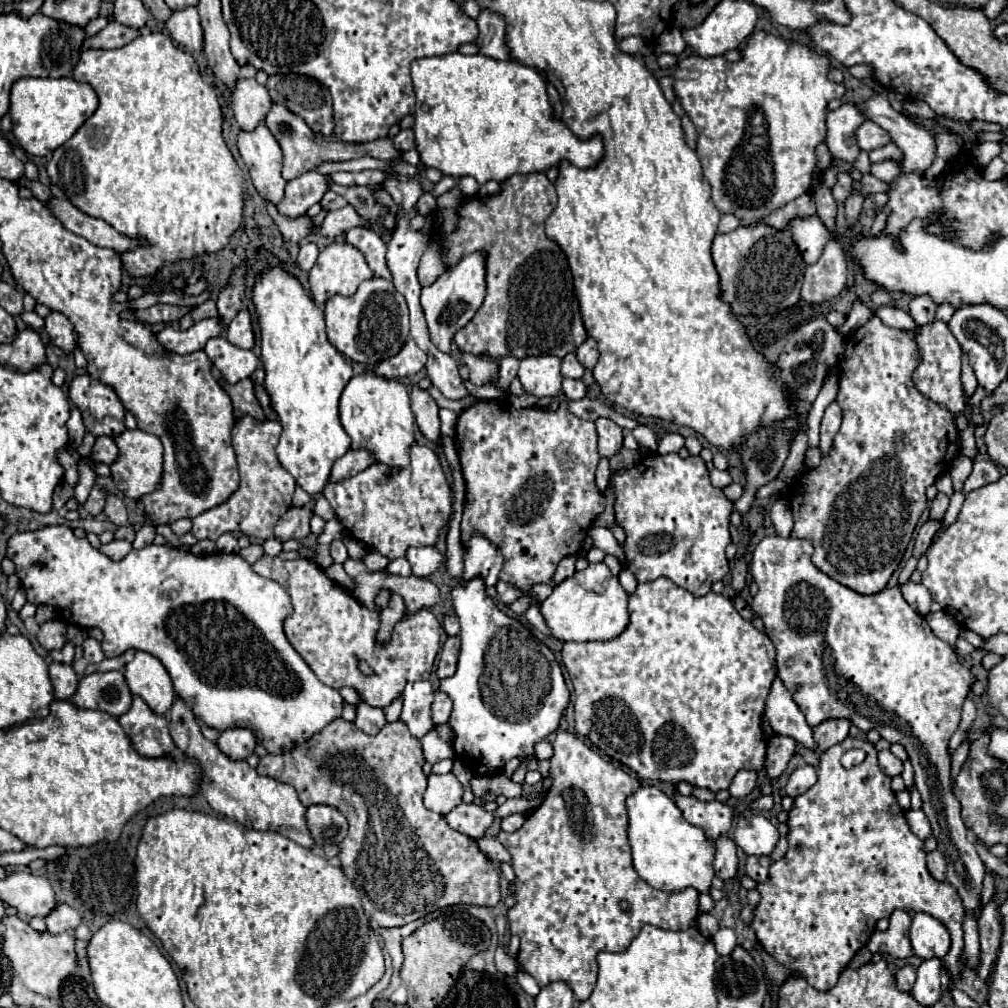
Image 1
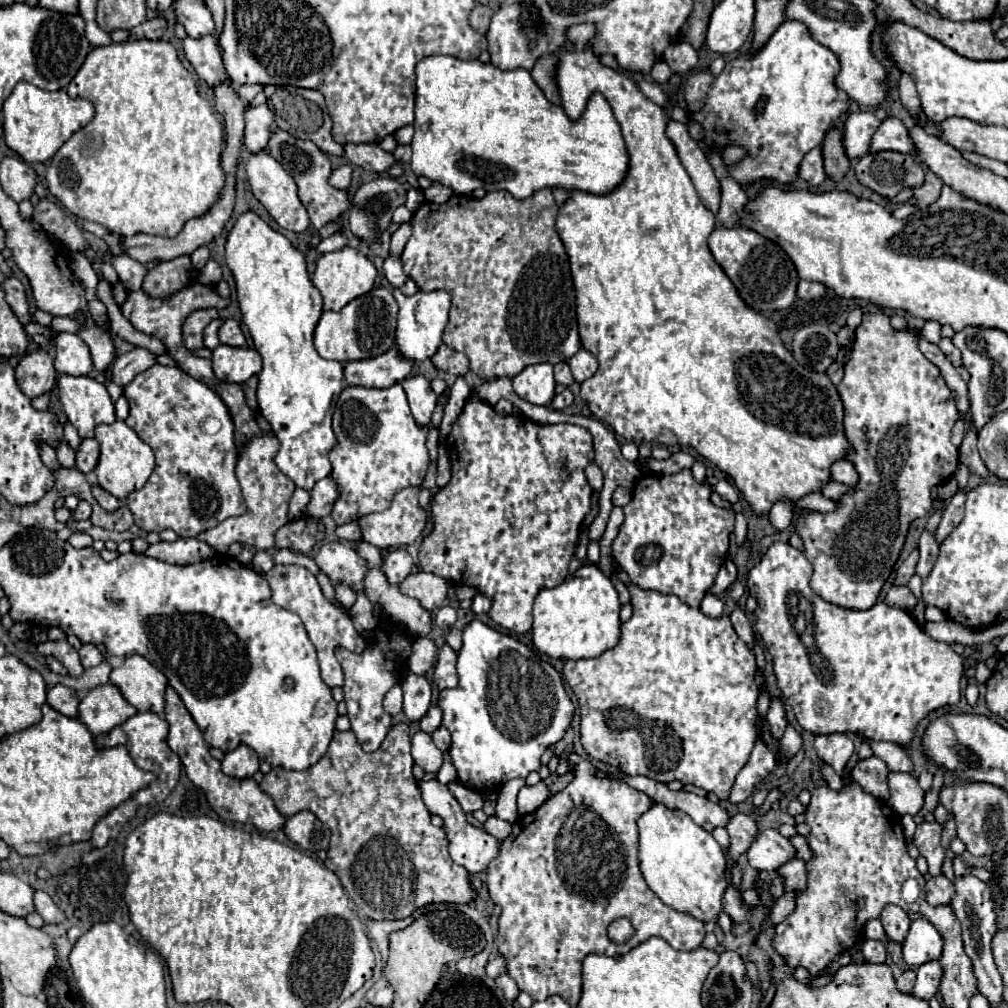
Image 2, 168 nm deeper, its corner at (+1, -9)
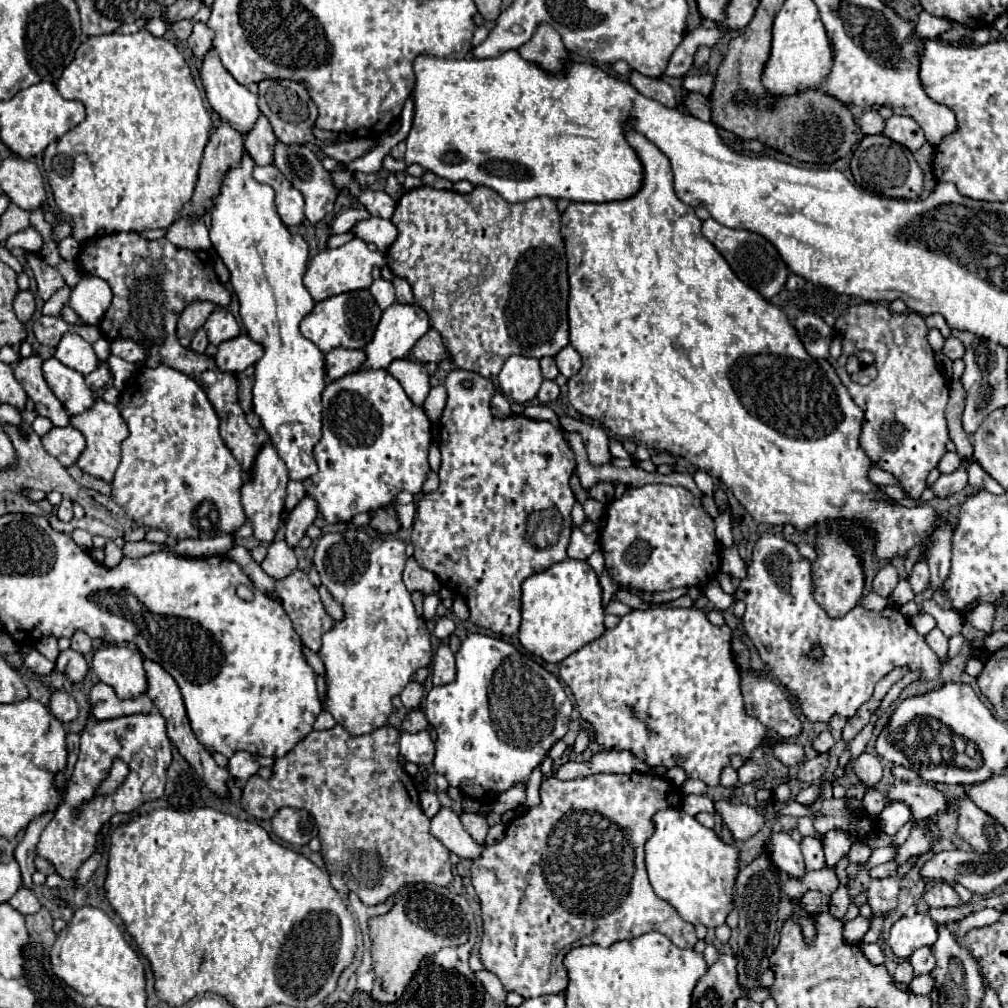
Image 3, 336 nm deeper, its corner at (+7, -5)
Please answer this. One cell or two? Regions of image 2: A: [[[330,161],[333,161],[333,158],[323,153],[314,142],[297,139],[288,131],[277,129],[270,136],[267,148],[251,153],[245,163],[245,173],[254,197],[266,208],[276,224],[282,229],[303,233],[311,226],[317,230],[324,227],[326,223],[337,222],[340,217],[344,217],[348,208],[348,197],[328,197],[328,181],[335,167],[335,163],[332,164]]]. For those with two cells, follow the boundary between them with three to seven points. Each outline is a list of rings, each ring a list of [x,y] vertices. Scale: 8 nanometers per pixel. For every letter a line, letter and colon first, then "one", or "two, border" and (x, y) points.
A: two, border (267, 148), (269, 154), (295, 182), (297, 195), (309, 216), (311, 225)

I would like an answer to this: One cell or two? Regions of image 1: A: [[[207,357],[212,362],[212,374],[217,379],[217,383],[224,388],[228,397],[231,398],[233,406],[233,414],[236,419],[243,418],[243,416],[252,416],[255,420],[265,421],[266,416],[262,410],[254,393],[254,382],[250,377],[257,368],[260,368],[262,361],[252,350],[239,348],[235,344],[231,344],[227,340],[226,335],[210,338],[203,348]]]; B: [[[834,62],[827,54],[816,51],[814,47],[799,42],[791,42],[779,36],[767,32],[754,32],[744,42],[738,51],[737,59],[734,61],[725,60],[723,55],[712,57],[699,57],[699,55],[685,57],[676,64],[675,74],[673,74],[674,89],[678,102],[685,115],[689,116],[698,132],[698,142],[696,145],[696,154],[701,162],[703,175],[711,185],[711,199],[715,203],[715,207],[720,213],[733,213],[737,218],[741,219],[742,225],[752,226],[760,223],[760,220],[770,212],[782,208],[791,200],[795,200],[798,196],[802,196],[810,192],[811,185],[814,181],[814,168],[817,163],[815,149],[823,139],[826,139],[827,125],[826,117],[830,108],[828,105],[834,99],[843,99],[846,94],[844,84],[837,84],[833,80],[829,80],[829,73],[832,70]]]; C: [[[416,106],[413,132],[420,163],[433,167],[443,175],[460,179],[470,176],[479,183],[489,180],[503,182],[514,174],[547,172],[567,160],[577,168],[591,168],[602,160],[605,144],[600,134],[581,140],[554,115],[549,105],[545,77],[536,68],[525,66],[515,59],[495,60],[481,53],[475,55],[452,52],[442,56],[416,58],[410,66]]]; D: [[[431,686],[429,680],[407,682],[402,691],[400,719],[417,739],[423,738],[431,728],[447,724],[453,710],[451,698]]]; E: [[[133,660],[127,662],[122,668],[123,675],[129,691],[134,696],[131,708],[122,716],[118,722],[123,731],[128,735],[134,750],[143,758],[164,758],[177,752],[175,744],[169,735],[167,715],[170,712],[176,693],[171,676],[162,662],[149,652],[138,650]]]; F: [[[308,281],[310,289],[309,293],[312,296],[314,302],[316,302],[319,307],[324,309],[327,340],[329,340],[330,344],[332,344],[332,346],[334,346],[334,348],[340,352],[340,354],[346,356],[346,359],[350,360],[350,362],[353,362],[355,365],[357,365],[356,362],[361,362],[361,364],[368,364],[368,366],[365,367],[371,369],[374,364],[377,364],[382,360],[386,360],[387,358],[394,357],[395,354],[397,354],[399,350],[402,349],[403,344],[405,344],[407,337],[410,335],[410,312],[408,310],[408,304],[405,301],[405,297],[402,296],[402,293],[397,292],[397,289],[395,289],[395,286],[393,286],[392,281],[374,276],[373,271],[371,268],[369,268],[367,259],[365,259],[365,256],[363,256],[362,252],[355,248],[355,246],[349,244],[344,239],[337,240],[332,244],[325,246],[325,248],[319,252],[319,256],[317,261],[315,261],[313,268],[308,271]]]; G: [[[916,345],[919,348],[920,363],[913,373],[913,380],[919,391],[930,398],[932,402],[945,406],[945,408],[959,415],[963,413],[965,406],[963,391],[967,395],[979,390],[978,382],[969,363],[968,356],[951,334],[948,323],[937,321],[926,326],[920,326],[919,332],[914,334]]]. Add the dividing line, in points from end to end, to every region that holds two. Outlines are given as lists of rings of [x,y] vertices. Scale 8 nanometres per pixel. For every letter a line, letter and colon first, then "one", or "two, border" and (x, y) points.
A: two, border (213, 366), (230, 383), (239, 381), (244, 377), (249, 378)
B: one
C: one
D: two, border (434, 691), (430, 705), (430, 720), (434, 726)
E: two, border (134, 697), (138, 695), (154, 711), (166, 716)
F: two, border (374, 276), (363, 281), (351, 295), (333, 295), (324, 304), (323, 308)
G: two, border (962, 351), (960, 382), (964, 390)

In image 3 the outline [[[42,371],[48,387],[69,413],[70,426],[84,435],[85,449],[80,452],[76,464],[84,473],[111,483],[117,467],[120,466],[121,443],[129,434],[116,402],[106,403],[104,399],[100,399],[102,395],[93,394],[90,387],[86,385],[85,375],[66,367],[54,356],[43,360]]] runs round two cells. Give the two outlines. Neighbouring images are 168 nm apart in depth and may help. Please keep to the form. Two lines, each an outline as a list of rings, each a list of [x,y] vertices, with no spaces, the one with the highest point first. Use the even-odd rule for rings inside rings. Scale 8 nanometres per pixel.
[[[54,356],[43,360],[42,371],[48,387],[69,415],[80,415],[92,407],[96,395],[86,385],[85,375],[66,367]]]
[[[96,395],[95,401],[89,409],[80,415],[69,415],[70,426],[80,431],[85,438],[85,449],[80,452],[76,464],[84,473],[112,482],[113,475],[121,461],[121,443],[128,437],[128,427],[118,410],[116,402],[106,403]]]

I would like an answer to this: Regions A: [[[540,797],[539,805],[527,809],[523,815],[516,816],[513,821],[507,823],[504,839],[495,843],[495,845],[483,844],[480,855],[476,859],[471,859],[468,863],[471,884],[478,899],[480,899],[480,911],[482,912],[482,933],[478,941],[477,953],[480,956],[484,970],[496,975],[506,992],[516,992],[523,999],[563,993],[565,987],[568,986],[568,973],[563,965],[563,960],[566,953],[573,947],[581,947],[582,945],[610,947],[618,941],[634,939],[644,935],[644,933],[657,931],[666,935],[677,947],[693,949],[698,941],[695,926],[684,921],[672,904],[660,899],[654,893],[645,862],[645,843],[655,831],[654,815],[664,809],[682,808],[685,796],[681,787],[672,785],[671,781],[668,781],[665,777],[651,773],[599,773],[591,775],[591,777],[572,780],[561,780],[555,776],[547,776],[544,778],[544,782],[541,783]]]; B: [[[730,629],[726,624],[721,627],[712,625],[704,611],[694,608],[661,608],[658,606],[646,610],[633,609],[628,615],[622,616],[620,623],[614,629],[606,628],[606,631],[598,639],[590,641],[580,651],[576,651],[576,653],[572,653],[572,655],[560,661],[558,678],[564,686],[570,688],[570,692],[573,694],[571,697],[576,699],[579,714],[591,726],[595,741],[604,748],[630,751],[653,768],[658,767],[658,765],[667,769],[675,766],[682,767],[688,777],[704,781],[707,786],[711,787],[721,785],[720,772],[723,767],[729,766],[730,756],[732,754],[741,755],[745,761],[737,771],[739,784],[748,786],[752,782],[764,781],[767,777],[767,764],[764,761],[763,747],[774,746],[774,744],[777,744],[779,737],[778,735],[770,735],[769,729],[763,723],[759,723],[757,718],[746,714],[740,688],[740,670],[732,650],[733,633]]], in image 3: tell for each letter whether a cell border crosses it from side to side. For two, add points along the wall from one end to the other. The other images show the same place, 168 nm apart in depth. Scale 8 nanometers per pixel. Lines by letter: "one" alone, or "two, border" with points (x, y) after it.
A: one
B: one

